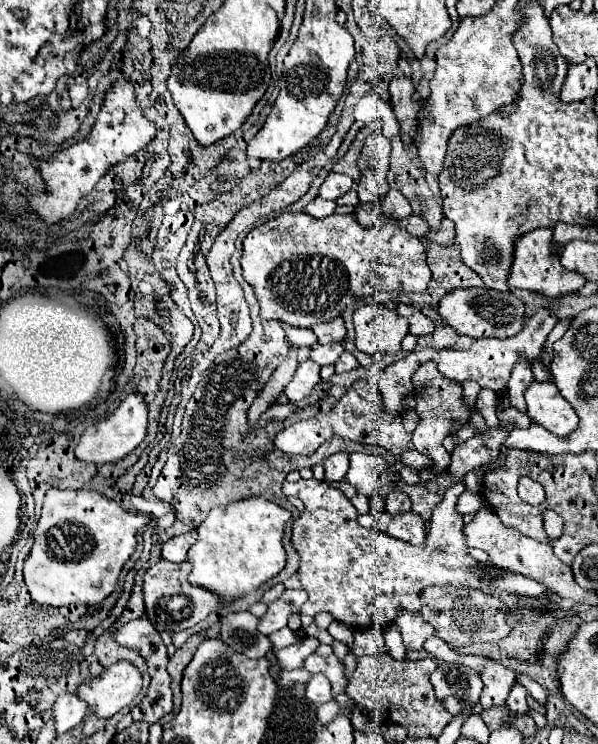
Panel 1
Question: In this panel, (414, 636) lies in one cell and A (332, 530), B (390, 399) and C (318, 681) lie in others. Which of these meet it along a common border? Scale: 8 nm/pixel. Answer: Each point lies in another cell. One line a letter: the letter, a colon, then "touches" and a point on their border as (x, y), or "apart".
A: touches (406, 611)
B: apart
C: apart

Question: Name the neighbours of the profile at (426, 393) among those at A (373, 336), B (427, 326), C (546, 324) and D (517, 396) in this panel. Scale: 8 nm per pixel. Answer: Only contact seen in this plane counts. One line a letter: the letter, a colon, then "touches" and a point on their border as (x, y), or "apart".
A: apart
B: apart
C: touches (443, 375)
D: apart

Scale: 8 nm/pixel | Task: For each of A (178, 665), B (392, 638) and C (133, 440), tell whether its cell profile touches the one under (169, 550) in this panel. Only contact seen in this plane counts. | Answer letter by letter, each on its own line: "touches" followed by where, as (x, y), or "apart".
A: apart
B: apart
C: apart

